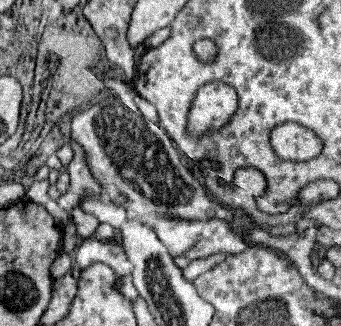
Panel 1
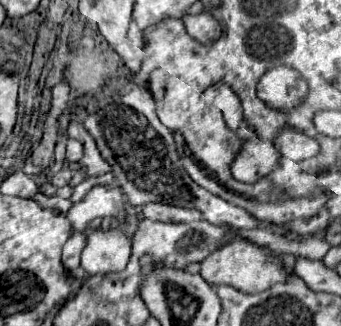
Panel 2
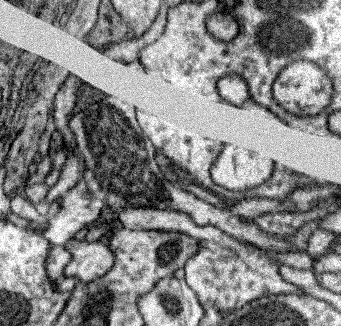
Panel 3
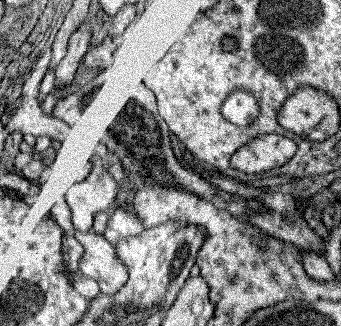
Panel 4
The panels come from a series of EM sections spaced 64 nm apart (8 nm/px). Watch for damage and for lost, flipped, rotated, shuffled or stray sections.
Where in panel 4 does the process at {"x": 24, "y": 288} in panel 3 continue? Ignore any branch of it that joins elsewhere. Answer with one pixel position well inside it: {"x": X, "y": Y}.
{"x": 16, "y": 290}

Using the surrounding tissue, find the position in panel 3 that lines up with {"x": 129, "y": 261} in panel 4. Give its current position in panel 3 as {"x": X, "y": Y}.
{"x": 112, "y": 253}

